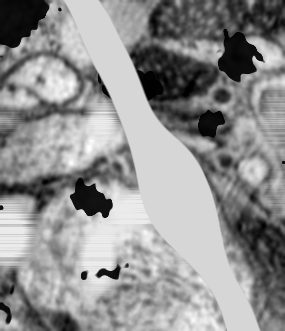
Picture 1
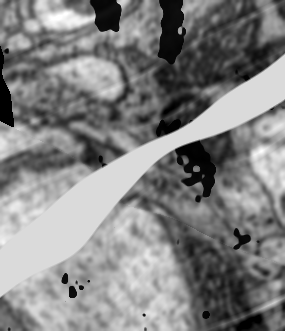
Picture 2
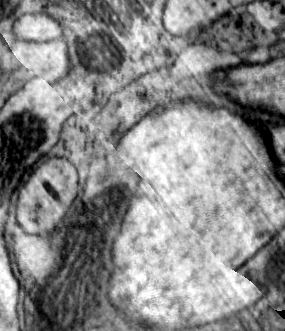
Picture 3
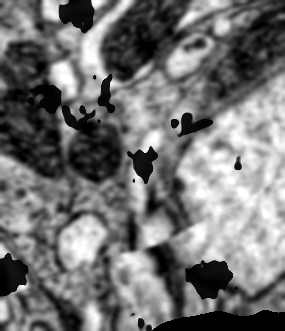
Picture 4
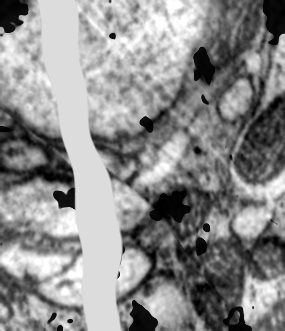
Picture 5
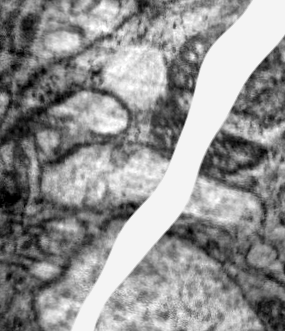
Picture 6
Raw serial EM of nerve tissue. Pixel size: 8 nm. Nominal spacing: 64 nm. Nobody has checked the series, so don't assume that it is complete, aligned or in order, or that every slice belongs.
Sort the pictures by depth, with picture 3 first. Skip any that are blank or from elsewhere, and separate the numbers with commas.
3, 2, 4, 5, 1, 6

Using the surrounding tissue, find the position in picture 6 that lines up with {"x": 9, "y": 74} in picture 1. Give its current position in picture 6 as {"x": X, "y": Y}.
{"x": 48, "y": 96}

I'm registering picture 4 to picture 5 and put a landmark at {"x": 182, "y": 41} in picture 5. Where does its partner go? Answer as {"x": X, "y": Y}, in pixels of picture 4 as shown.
{"x": 260, "y": 92}

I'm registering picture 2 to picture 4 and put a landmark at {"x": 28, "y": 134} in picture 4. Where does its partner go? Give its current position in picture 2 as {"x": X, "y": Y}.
{"x": 219, "y": 56}

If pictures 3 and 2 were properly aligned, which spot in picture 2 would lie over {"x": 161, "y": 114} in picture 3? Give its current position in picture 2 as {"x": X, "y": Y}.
{"x": 136, "y": 199}

